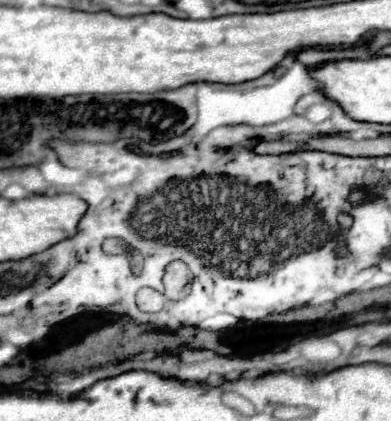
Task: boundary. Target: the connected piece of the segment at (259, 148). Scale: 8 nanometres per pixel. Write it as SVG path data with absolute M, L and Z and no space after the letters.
M258 142L252 146L254 154L284 154L298 150L294 142Z

